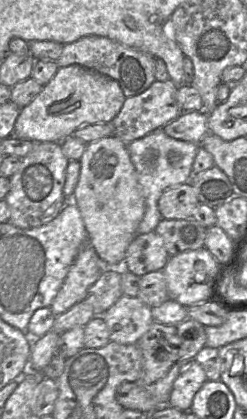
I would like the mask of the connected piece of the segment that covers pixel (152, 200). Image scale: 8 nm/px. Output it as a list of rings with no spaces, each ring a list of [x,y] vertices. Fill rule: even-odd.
[[[160,129],[132,141],[127,145],[127,148],[145,198],[145,213],[137,229],[137,235],[141,235],[155,231],[162,219],[158,210],[158,200],[161,194],[169,187],[190,182],[193,176],[192,165],[199,144],[174,139]],[[170,151],[175,151],[178,154],[178,162],[169,162],[168,153]]]

